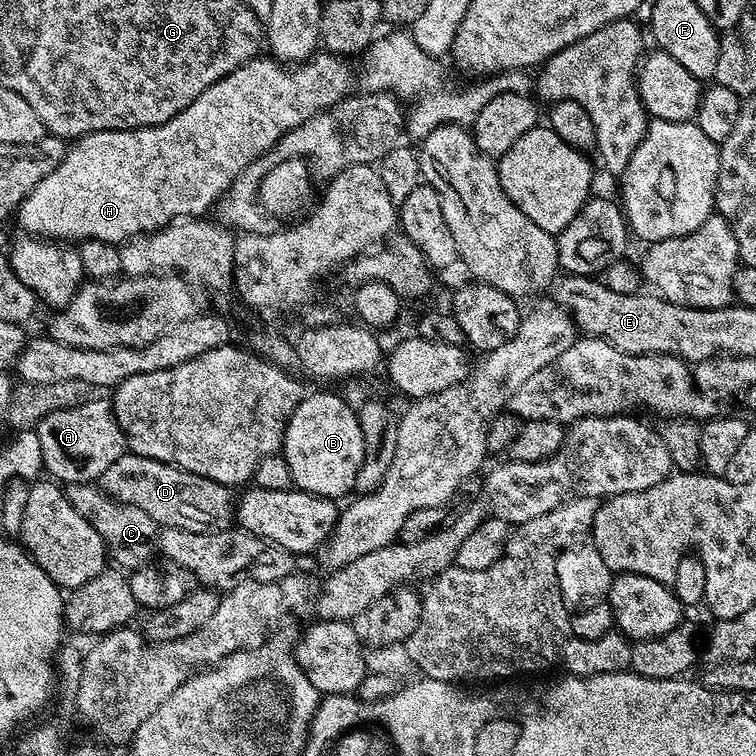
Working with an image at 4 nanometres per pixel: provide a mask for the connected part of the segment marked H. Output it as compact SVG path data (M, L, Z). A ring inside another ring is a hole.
M317 54L291 70L275 59L267 59L248 60L241 68L234 70L226 78L214 82L202 94L198 94L194 103L186 106L186 110L182 110L166 122L155 124L149 128L123 128L121 132L91 132L88 136L79 137L67 149L62 162L50 174L46 174L46 178L42 178L42 182L38 182L38 186L34 186L34 190L30 190L30 194L21 202L18 217L20 216L20 224L24 227L23 231L37 238L47 238L53 242L101 240L104 243L120 246L134 236L143 236L146 232L156 232L159 228L165 228L170 221L177 220L179 216L204 216L207 213L207 208L209 211L215 205L216 201L220 199L220 195L238 178L238 174L242 174L242 170L246 170L246 166L250 166L250 162L254 162L254 158L270 151L287 132L294 130L294 126L300 126L302 122L314 118L328 108L333 108L340 101L345 100L347 96L353 95L354 72L352 76L352 68L348 65L351 63L347 59L331 54Z

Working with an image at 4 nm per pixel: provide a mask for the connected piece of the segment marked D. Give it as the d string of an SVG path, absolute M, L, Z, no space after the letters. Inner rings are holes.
M125 454L114 462L114 466L110 466L110 470L106 470L106 474L100 476L98 484L112 499L138 506L138 510L146 510L160 528L221 532L234 524L236 500L229 485L202 478L154 458Z

